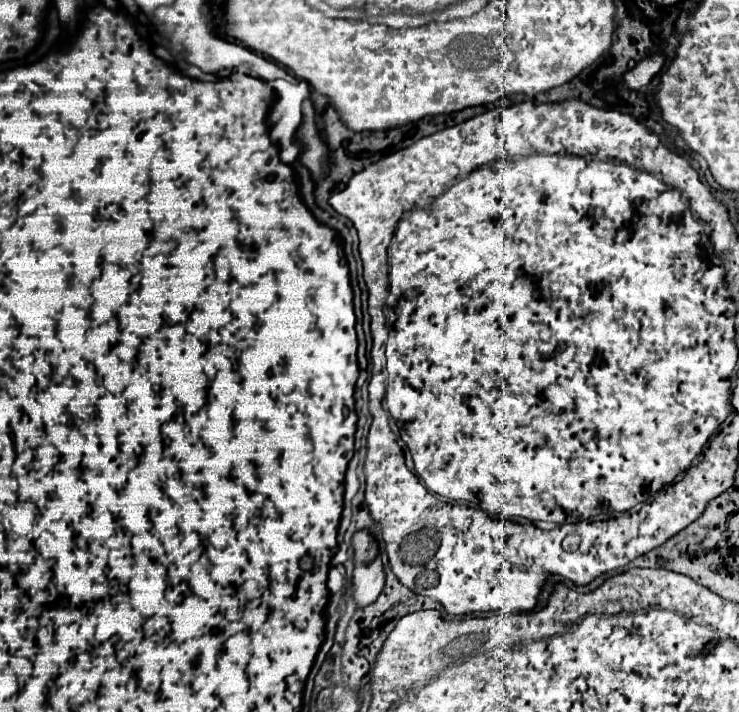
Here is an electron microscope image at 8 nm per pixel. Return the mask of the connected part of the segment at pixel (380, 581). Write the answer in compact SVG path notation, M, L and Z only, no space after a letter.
M376 556L370 564L358 564L354 568L352 578L352 596L360 608L372 604L384 588L384 568L380 556Z

